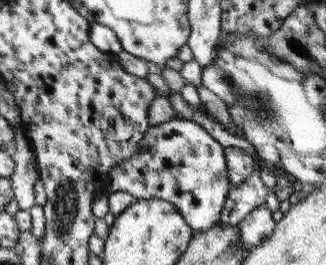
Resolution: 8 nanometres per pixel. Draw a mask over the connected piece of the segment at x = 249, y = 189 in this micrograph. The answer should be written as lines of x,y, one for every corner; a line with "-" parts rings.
255,171
238,185
232,186
225,209
221,212
221,224
237,226
252,210
266,203
266,197
271,190
264,186
260,172

